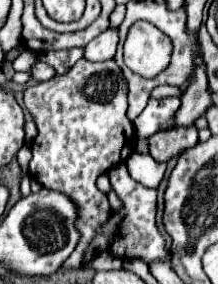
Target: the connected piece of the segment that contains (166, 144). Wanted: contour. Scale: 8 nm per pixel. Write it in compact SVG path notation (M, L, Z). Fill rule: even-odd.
M183 127L183 129L169 129L159 131L153 137L149 137L149 153L155 161L169 161L171 157L191 149L197 145L197 129L195 127Z

